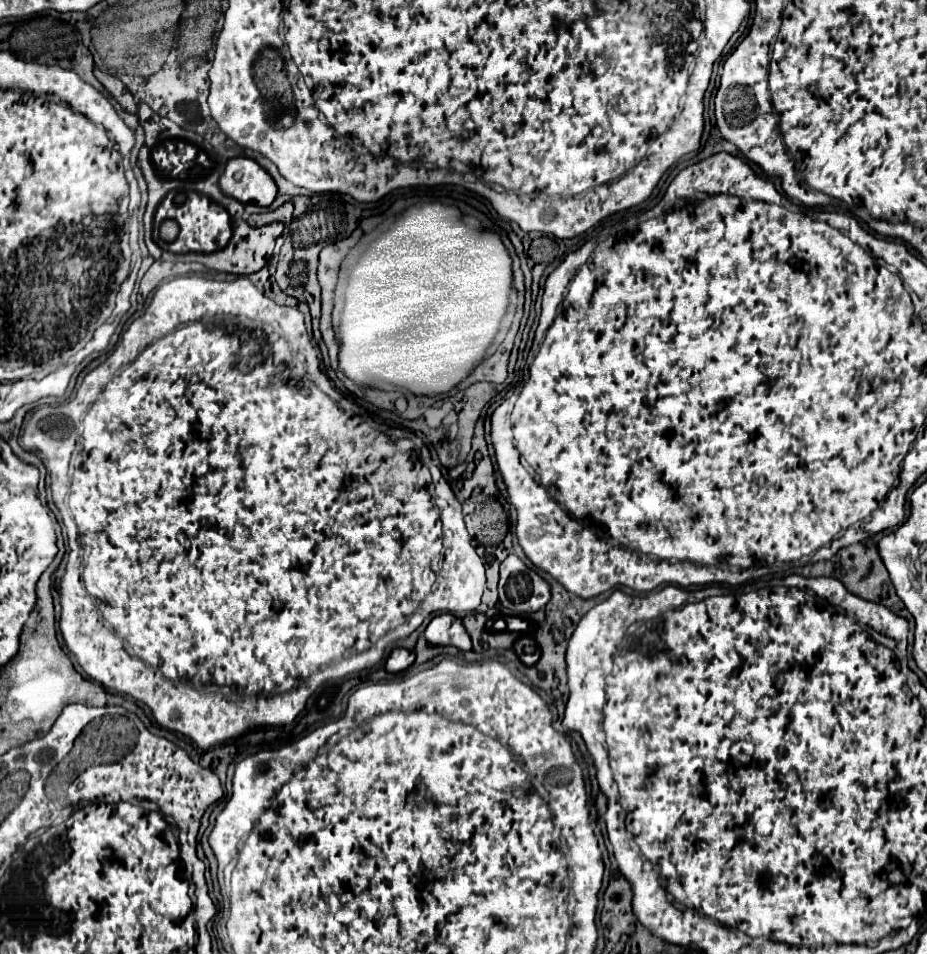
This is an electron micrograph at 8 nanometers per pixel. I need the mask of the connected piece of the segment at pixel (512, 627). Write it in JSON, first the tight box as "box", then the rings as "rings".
{"box":[505,616,529,633],"rings":[[[507,616],[505,618],[507,630],[511,632],[526,633],[529,629],[529,621],[518,616]]]}

